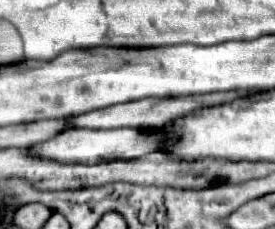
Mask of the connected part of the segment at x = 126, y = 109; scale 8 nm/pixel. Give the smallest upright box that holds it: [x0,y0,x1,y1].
[70,93,248,129]

